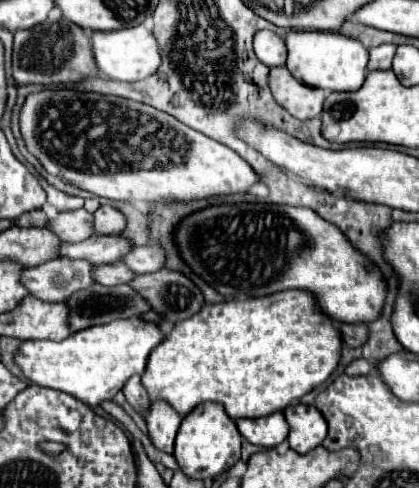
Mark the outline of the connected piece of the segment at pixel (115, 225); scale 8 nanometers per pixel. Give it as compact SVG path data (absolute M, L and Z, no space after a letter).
M104 204L94 212L94 222L92 222L94 234L104 234L104 236L120 234L124 224L126 224L124 216L110 204Z

